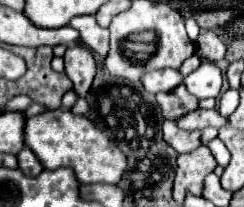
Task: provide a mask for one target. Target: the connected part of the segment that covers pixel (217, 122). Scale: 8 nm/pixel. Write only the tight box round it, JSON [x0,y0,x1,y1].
[176,110,228,130]

